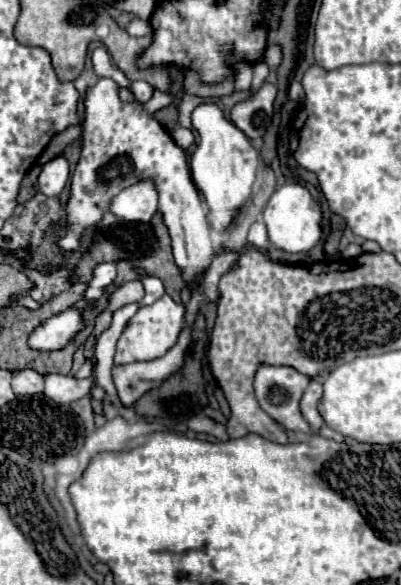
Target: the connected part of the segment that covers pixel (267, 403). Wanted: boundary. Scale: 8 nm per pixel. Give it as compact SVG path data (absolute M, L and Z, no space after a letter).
M260 367L254 379L254 389L256 389L256 399L260 403L260 407L276 421L280 423L286 431L294 431L294 433L306 433L310 435L310 427L308 421L304 419L304 415L300 413L300 399L308 387L310 379L306 375L300 375L296 369L292 367Z

